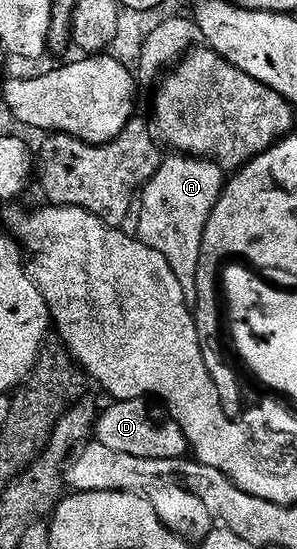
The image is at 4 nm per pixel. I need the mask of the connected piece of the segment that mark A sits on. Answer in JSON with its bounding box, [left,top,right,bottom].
[138,153,226,305]

